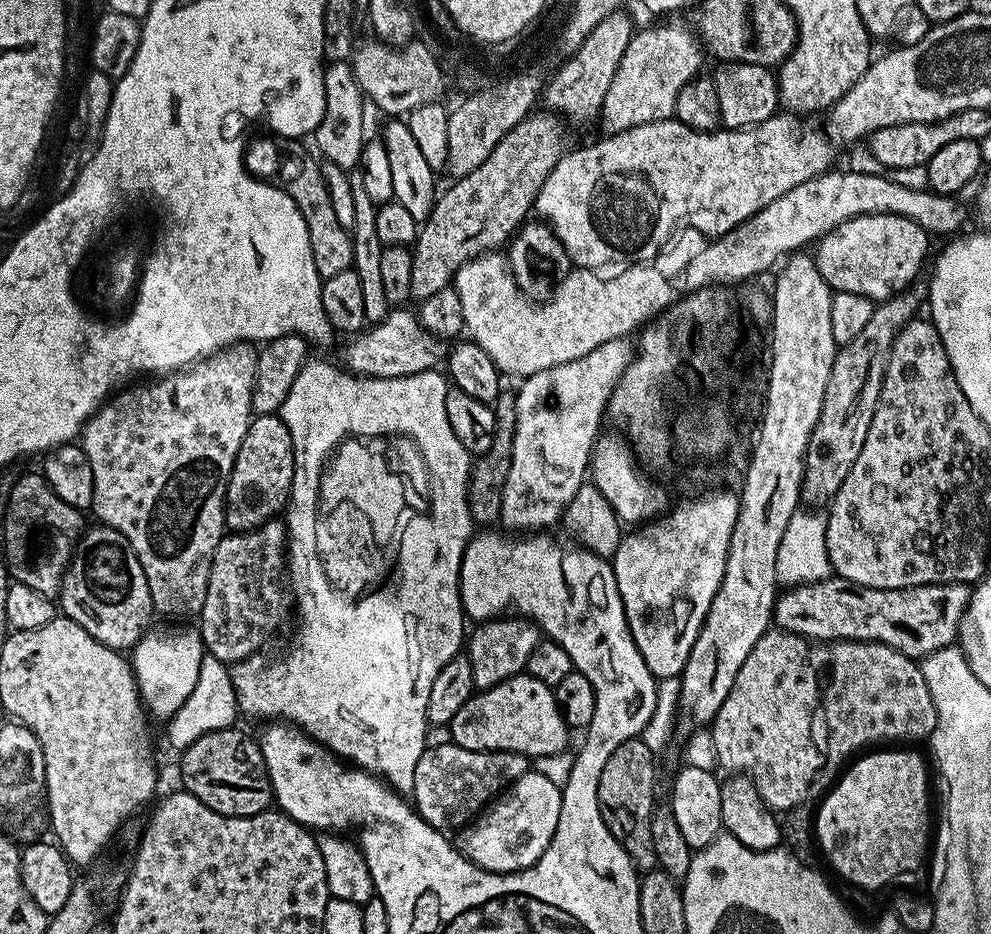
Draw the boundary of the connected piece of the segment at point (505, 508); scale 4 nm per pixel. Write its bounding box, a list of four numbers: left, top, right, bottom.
[499,338,633,534]

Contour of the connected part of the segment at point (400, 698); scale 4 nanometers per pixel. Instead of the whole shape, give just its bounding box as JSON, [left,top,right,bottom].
[166,358,474,794]

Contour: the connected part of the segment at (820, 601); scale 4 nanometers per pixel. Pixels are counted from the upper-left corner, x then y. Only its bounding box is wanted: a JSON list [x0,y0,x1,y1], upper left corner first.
[774,578,970,658]

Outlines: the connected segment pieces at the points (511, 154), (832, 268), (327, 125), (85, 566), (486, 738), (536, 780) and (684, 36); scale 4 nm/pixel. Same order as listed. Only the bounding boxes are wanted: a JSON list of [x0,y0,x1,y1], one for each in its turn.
[[408,110,569,301],[814,214,930,302],[314,59,366,170],[58,524,154,650],[452,674,570,758],[454,770,561,872],[598,24,706,132]]

